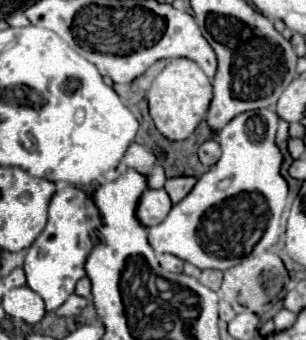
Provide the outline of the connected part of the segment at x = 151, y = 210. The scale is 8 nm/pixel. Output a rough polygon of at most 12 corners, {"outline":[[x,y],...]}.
{"outline":[[146,189],[136,215],[144,227],[160,223],[172,201],[164,189]]}

